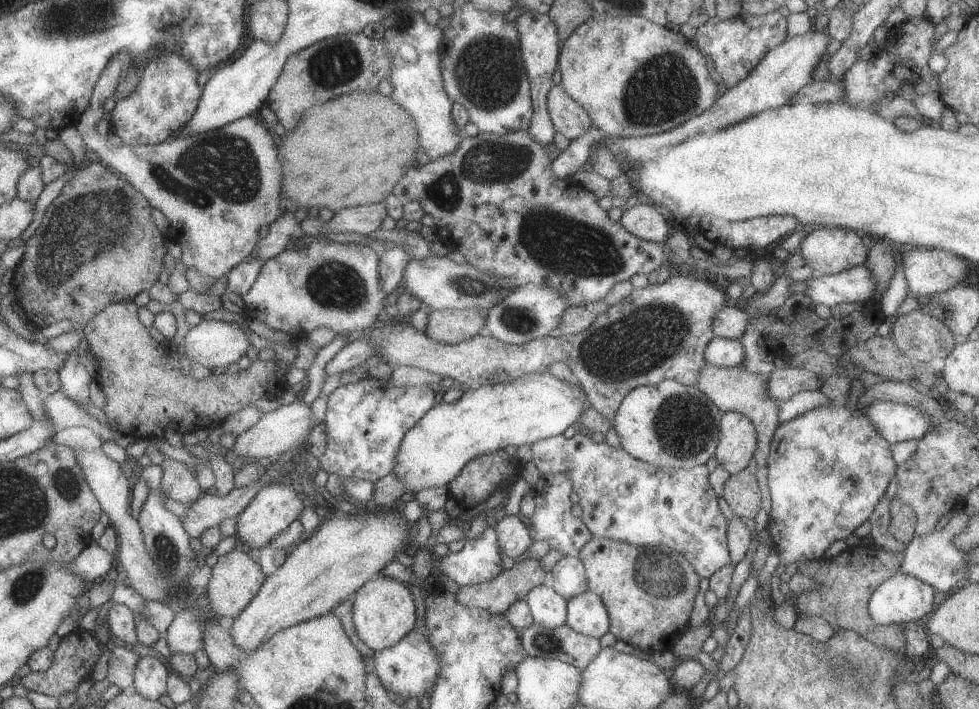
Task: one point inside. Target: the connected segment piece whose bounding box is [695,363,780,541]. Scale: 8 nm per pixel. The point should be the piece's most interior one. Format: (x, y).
(735, 389)

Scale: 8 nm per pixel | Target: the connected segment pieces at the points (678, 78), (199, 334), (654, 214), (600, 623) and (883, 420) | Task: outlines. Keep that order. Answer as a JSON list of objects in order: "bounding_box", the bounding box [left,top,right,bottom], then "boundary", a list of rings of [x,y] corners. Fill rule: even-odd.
[{"bounding_box":[558,13,721,137],"boundary":[[[607,13],[591,14],[591,16],[578,24],[573,32],[560,43],[560,51],[558,56],[558,65],[560,72],[560,85],[563,90],[575,101],[581,105],[581,108],[585,109],[585,112],[592,120],[592,124],[596,128],[609,137],[642,137],[645,135],[656,135],[659,132],[665,132],[683,124],[685,120],[689,120],[691,117],[701,114],[705,109],[716,101],[721,87],[714,84],[709,77],[707,66],[705,65],[704,56],[693,46],[691,46],[690,39],[686,39],[684,35],[681,35],[680,31],[673,32],[671,29],[664,26],[652,23],[650,20],[643,18],[639,15],[628,14],[622,17],[614,17]]]},{"bounding_box":[183,320,250,369],"boundary":[[[204,320],[189,329],[183,342],[191,364],[208,369],[236,363],[245,355],[250,344],[239,325]]]},{"bounding_box":[618,202,668,242],"boundary":[[[637,202],[623,209],[618,221],[627,232],[646,241],[664,242],[668,233],[667,222],[655,209],[655,204]]]},{"bounding_box":[566,589,610,638],"boundary":[[[589,589],[566,600],[566,622],[571,630],[586,637],[601,638],[610,620],[601,599]]]},{"bounding_box":[861,401,931,445],"boundary":[[[871,401],[861,412],[890,445],[920,439],[931,428],[926,416],[913,407],[891,401]]]}]

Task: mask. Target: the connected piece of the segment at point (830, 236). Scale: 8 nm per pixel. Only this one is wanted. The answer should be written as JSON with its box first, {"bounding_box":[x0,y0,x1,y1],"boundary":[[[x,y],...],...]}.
{"bounding_box":[795,226,868,275],"boundary":[[[825,226],[802,237],[795,253],[799,253],[805,261],[805,265],[811,267],[816,274],[832,275],[865,264],[868,250],[864,248],[861,237],[857,236],[853,230]]]}

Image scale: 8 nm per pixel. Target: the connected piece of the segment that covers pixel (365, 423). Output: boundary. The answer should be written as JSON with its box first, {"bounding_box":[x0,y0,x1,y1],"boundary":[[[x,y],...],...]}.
{"bounding_box":[317,377,433,483],"boundary":[[[366,377],[355,383],[339,384],[326,396],[325,422],[327,447],[317,458],[321,469],[336,474],[339,479],[354,478],[374,483],[392,472],[397,451],[405,434],[433,405],[433,391],[427,385],[392,386],[389,381]]]}

